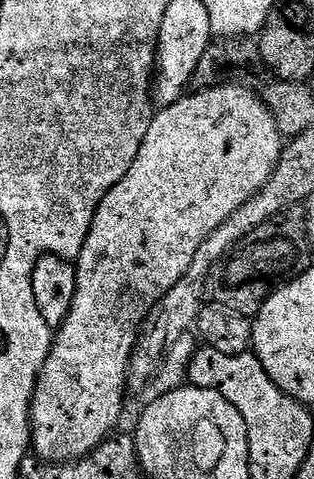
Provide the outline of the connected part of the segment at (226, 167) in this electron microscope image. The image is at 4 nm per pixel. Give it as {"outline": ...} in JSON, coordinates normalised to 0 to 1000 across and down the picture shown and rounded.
{"outline":[[[682,173],[666,182],[643,182],[634,194],[608,192],[602,198],[576,203],[570,211],[532,217],[494,234],[487,248],[471,265],[471,282],[459,282],[459,299],[446,299],[446,315],[408,349],[408,365],[382,374],[331,407],[331,415],[312,428],[306,449],[293,457],[293,474],[274,493],[268,516],[248,528],[242,547],[242,616],[229,624],[229,641],[217,658],[201,666],[197,676],[182,681],[172,695],[172,720],[159,729],[153,749],[121,785],[121,797],[108,810],[108,831],[96,837],[96,925],[102,946],[124,965],[159,967],[146,962],[185,962],[182,967],[220,967],[252,962],[274,954],[296,937],[312,935],[341,912],[366,902],[376,877],[389,871],[389,843],[401,837],[408,823],[408,789],[414,785],[414,743],[424,729],[439,720],[439,699],[452,693],[452,678],[462,674],[465,660],[586,582],[599,557],[611,557],[611,541],[624,541],[624,524],[637,524],[637,507],[713,466],[768,428],[790,424],[828,397],[854,382],[854,374],[873,363],[873,353],[898,328],[904,309],[904,288],[885,276],[873,257],[873,244],[850,225],[844,213],[822,205],[790,186],[764,177],[707,177],[710,173]]]}

